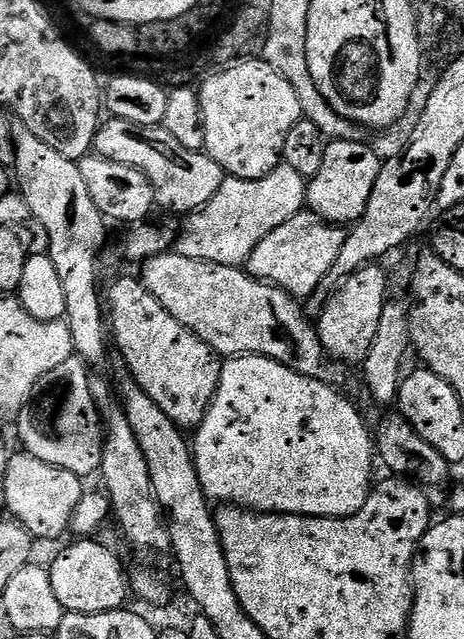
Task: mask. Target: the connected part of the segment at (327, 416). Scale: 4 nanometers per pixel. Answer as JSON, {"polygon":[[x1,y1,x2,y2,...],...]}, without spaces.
{"polygon":[[231,357,222,366,220,383,216,387,216,395,204,415,204,423,192,437,192,452,196,475,200,475,200,487,207,501,221,503,226,507,241,507,253,509,260,513,287,513,288,515,304,515,305,517,351,517,364,507,372,488,370,476,376,465,376,441,372,429,366,426,364,418,358,414,358,409,346,397,338,394,339,390,323,381,308,379,280,363,267,357]]}

